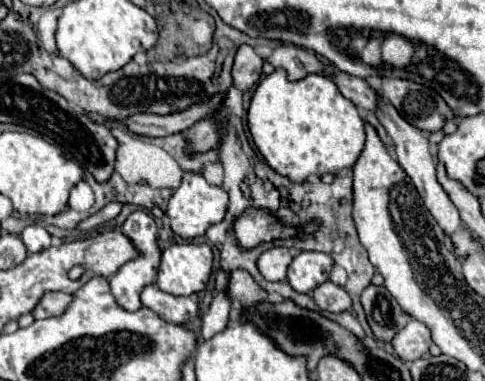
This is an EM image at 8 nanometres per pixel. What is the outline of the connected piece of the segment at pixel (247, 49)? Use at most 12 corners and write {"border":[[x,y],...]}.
{"border":[[240,45],[234,87],[248,91],[262,77],[262,57]]}

